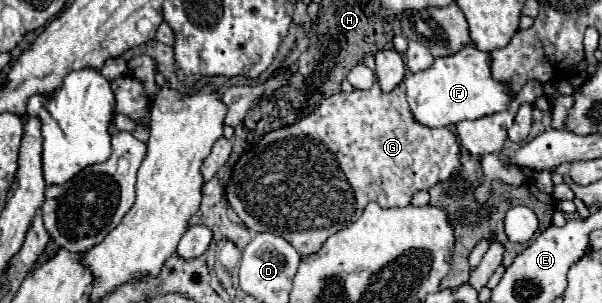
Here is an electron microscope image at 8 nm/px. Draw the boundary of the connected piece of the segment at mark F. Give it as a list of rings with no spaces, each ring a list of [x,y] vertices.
[[[466,43],[458,53],[438,57],[430,69],[410,75],[406,85],[406,97],[416,121],[428,127],[452,125],[462,119],[478,119],[490,113],[506,111],[514,95],[508,83],[500,83],[490,71],[492,57],[488,51],[480,51],[476,45]]]

